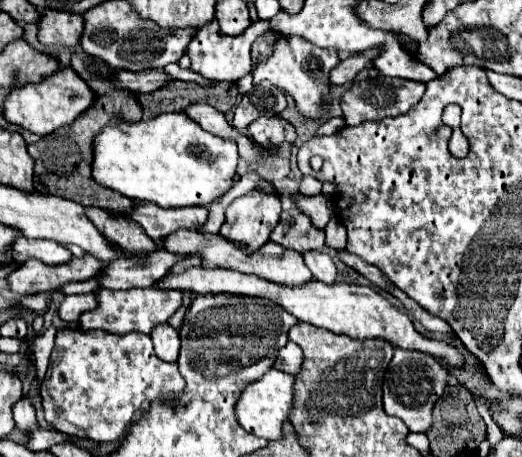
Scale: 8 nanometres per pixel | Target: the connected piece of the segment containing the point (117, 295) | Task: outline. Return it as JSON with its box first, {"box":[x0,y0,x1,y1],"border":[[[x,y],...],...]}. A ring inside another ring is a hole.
{"box":[78,289,182,333],"border":[[[98,289],[96,291],[96,309],[84,311],[78,317],[78,329],[80,331],[94,331],[94,329],[104,329],[110,333],[130,333],[130,331],[140,331],[140,333],[150,333],[152,327],[158,323],[168,321],[168,317],[182,305],[182,293],[180,291],[166,291],[166,289],[128,289],[128,291],[110,291],[110,289]]]}

